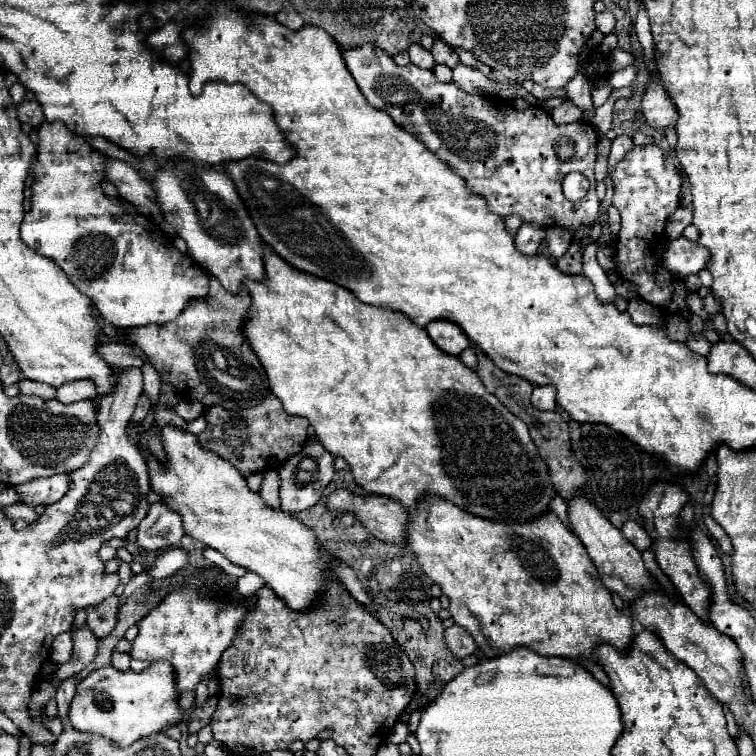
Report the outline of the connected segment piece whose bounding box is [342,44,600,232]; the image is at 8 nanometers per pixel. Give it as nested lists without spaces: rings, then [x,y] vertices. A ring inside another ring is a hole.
[[[362,44],[356,48],[346,48],[342,50],[342,54],[344,54],[344,62],[350,74],[354,76],[366,100],[374,108],[388,112],[398,126],[402,126],[404,130],[414,134],[418,140],[422,140],[436,156],[440,156],[440,160],[444,160],[456,174],[460,174],[472,192],[482,194],[486,198],[490,212],[500,214],[500,216],[518,214],[524,222],[536,222],[544,226],[564,226],[572,232],[576,232],[582,224],[592,226],[594,218],[598,216],[598,204],[600,204],[594,188],[590,188],[586,198],[578,204],[570,204],[562,194],[562,178],[568,172],[580,172],[588,176],[590,180],[594,176],[598,136],[590,122],[580,120],[574,124],[556,124],[552,116],[540,106],[516,110],[510,102],[496,98],[496,96],[486,98],[486,96],[466,94],[460,88],[456,88],[456,84],[452,82],[450,84],[438,82],[430,70],[422,70],[414,64],[398,66],[376,44]],[[560,136],[568,136],[576,144],[576,156],[568,162],[556,160],[556,152],[552,152],[554,140]]]

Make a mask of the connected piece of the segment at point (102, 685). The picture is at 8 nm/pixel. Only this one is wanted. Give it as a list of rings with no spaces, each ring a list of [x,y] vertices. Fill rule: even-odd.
[[[158,660],[146,670],[120,672],[112,666],[94,670],[78,688],[70,706],[70,722],[80,732],[102,734],[118,746],[130,746],[154,732],[164,732],[170,726],[182,726],[182,710],[178,706],[178,688],[172,664]]]

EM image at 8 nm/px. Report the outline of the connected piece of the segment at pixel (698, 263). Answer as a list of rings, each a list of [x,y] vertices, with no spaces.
[[[684,236],[670,240],[664,254],[664,264],[678,278],[698,274],[700,270],[706,268],[708,260],[710,260],[710,252],[704,250],[700,244],[686,240]]]

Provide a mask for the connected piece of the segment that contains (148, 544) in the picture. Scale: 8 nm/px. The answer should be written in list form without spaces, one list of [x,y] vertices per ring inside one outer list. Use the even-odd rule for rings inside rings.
[[[152,504],[148,516],[138,526],[136,542],[144,550],[162,550],[166,546],[180,544],[184,536],[182,518],[178,512],[172,512],[166,504]]]

